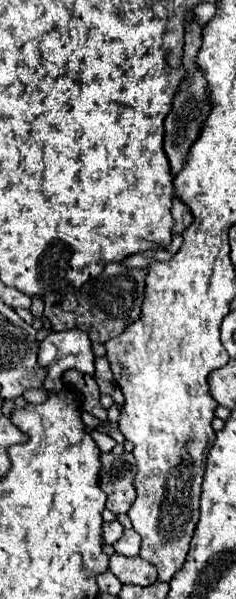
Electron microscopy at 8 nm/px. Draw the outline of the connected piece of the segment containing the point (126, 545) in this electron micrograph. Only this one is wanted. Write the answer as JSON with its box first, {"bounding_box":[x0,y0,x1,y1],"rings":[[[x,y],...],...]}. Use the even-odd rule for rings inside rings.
{"bounding_box":[113,530,141,556],"rings":[[[125,530],[123,536],[113,546],[115,546],[115,552],[117,554],[137,556],[139,554],[139,546],[141,546],[141,538],[133,530]]]}

